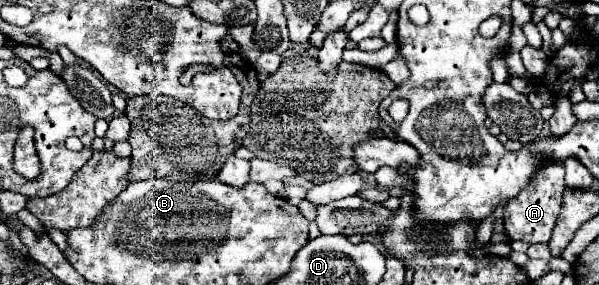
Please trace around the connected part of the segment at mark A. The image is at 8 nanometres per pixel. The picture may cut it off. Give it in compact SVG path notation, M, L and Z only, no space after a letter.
M552 163L550 167L544 167L538 173L538 179L530 181L530 187L524 187L518 197L510 199L510 203L506 203L506 211L504 211L504 225L506 225L506 233L510 235L510 239L520 239L526 243L548 243L550 235L554 231L556 219L560 215L562 209L562 195L564 195L564 165L562 163Z

